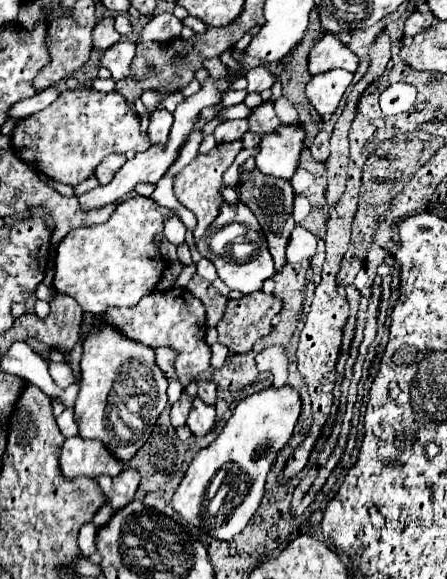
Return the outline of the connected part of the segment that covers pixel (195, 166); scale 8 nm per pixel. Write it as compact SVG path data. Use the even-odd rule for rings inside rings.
M235 140L235 142L229 142L229 144L217 144L209 154L197 154L197 158L185 166L177 176L175 176L175 196L179 198L179 202L189 208L195 218L197 218L197 228L195 228L195 240L199 240L207 226L217 218L219 214L219 206L223 204L223 198L219 194L221 186L223 186L223 172L231 166L231 162L235 160L235 156L241 152L241 140Z

